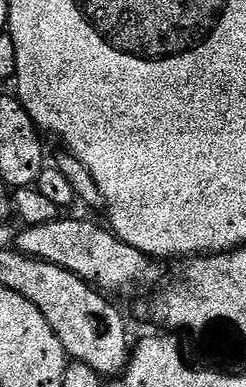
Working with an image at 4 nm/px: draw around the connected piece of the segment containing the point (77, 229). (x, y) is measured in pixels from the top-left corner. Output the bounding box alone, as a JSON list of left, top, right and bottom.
[17,219,160,291]

